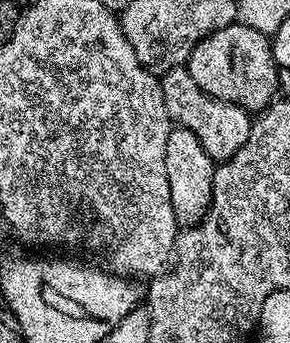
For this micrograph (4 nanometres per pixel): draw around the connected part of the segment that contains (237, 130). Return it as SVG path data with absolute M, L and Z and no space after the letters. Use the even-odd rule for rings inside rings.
M186 66L175 67L171 71L162 72L159 80L161 92L164 94L165 109L172 124L189 129L201 141L205 153L216 161L231 159L249 141L249 129L253 119L248 111L241 105L230 103L224 99L214 99L209 93L205 93L193 81Z

